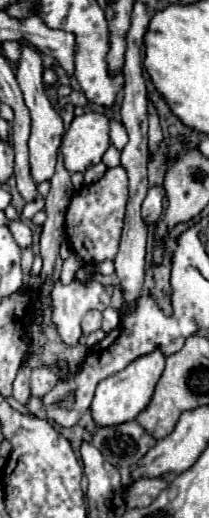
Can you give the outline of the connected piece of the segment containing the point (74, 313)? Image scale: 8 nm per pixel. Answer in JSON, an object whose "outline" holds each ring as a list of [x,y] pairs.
{"outline":[[[90,276],[88,282],[72,280],[70,284],[62,284],[56,280],[48,302],[52,306],[52,324],[56,326],[62,342],[74,346],[82,336],[80,322],[84,314],[92,308],[104,310],[110,306],[110,296],[106,288]]]}

